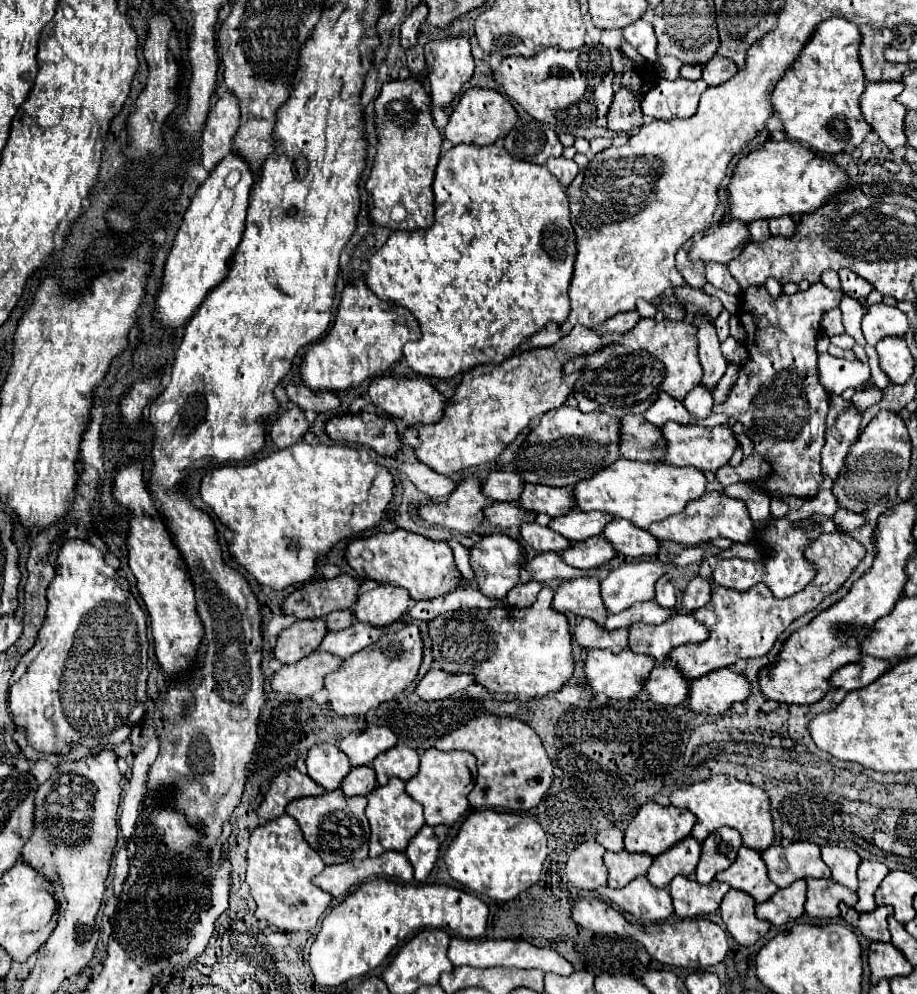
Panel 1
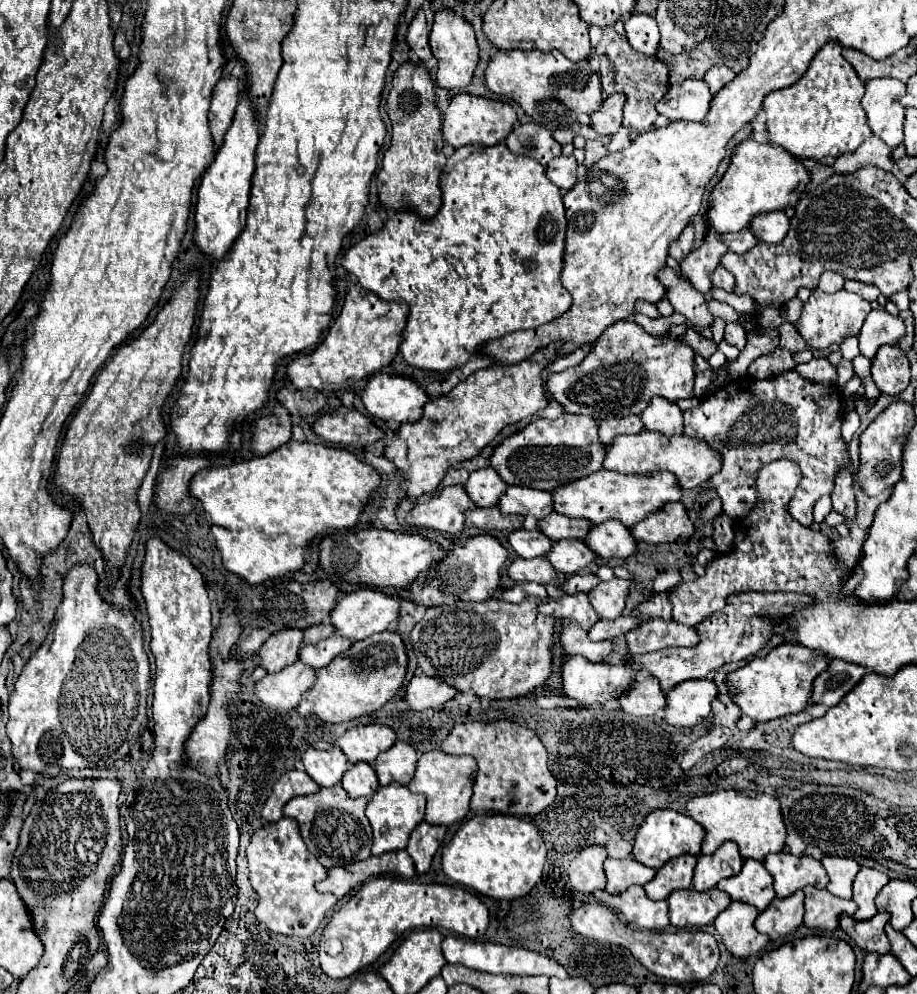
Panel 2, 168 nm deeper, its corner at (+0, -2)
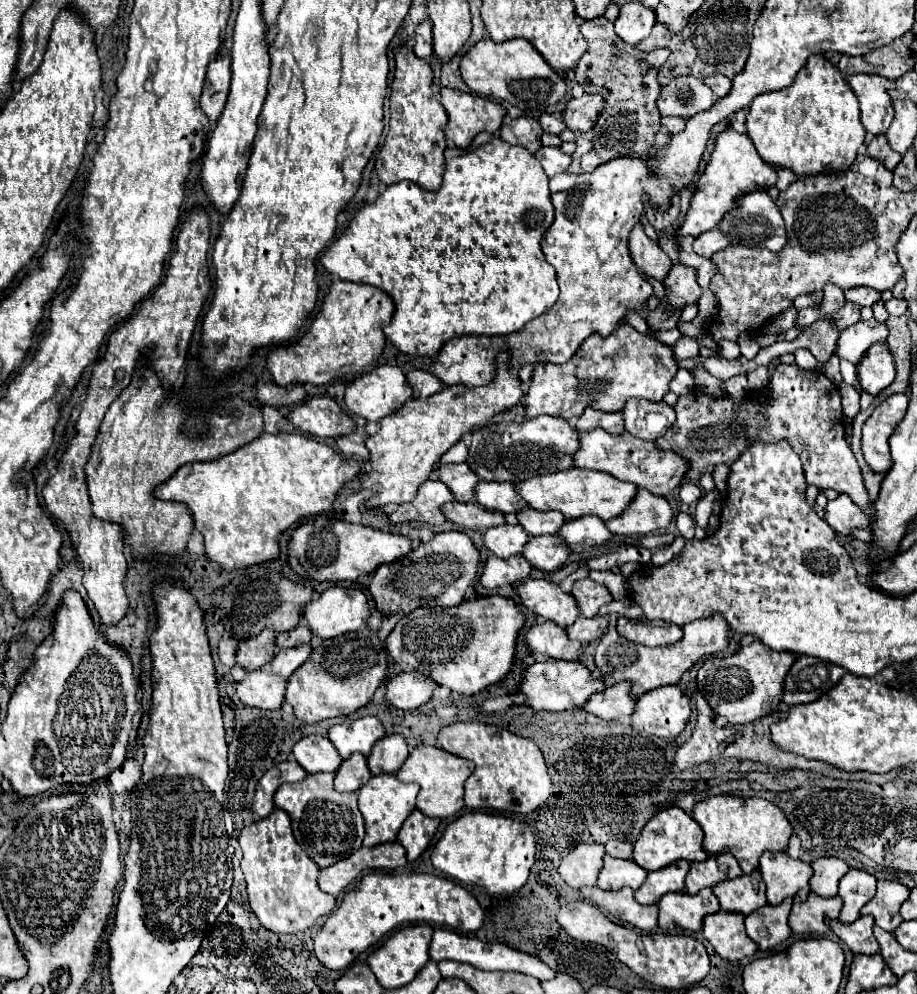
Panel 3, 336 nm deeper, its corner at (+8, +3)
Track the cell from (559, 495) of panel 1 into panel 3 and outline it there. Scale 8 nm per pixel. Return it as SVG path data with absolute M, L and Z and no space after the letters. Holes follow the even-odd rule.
M479 482L475 488L475 498L481 506L489 510L499 510L503 514L517 512L517 492L513 484L505 482Z

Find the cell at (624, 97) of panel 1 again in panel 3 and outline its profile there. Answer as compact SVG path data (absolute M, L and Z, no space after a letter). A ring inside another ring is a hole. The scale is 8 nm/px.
M583 94L581 98L571 98L563 108L563 122L573 132L589 132L601 108L603 100L597 94Z

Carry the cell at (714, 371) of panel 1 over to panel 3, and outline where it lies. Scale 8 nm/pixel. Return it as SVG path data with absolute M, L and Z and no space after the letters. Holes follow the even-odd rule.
M635 224L635 228L629 234L627 246L629 246L629 254L635 262L635 266L643 274L647 274L659 282L665 280L665 276L673 264L671 264L669 256L663 254L663 250L645 234L643 224Z

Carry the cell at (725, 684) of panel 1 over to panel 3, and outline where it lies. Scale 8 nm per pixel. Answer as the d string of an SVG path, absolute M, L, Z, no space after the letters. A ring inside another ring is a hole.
M677 684L655 688L637 698L635 712L631 714L631 728L639 734L677 738L691 714L691 704Z

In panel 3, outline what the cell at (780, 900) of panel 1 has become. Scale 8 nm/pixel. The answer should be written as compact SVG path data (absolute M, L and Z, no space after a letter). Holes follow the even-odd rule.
M783 900L779 906L763 906L745 918L747 936L761 948L769 950L785 942L791 934L787 924L791 912L791 900Z

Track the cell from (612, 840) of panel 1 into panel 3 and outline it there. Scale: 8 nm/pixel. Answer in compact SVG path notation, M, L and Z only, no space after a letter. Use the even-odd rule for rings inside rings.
M607 840L607 854L615 858L631 858L637 840Z

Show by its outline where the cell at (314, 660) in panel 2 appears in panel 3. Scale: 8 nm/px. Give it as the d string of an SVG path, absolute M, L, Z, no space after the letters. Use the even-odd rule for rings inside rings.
M311 644L279 650L275 654L275 658L269 662L269 668L271 668L273 674L287 680L293 674L293 670L297 670L309 658L309 652L311 652Z

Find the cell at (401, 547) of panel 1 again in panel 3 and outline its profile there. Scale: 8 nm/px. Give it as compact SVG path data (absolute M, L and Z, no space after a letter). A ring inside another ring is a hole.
M315 518L295 528L287 544L287 560L291 570L303 580L317 582L355 582L359 576L367 576L377 564L399 560L411 552L411 540L401 534L387 534L369 526L351 524L341 518Z

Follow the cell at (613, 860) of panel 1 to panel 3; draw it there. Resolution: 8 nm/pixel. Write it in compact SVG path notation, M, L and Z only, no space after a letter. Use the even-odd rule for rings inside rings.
M605 854L605 866L599 874L597 886L603 890L619 890L619 888L633 888L637 890L647 878L647 872L637 866L633 860L621 860Z

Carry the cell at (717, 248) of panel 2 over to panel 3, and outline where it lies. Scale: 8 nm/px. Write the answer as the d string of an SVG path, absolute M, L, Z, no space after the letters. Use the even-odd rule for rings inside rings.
M673 264L667 278L663 280L665 286L665 304L667 310L683 310L687 304L695 304L701 294L701 286L697 284L697 272L693 268L681 268L681 264Z

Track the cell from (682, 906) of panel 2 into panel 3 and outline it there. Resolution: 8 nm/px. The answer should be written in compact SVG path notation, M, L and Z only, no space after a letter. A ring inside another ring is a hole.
M709 888L701 890L697 896L689 894L669 894L659 900L659 928L661 930L691 930L697 932L703 926L703 918L707 914L715 914L719 910L717 898Z

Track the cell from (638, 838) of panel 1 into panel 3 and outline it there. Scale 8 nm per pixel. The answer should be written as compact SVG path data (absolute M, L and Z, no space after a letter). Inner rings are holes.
M673 806L673 808L659 812L657 816L653 816L653 820L649 820L649 824L643 828L643 832L633 848L633 860L647 872L661 870L677 860L703 862L703 860L707 860L709 854L703 850L701 842L703 842L701 826L689 814L685 814L681 808Z

